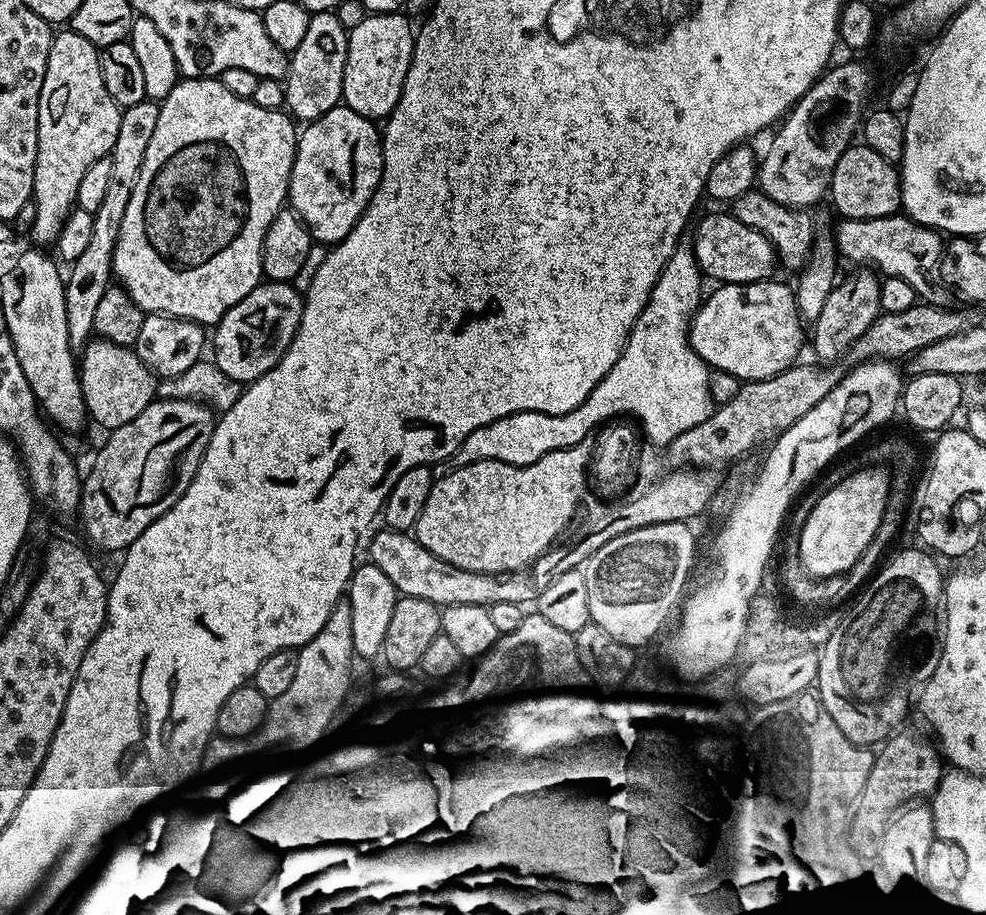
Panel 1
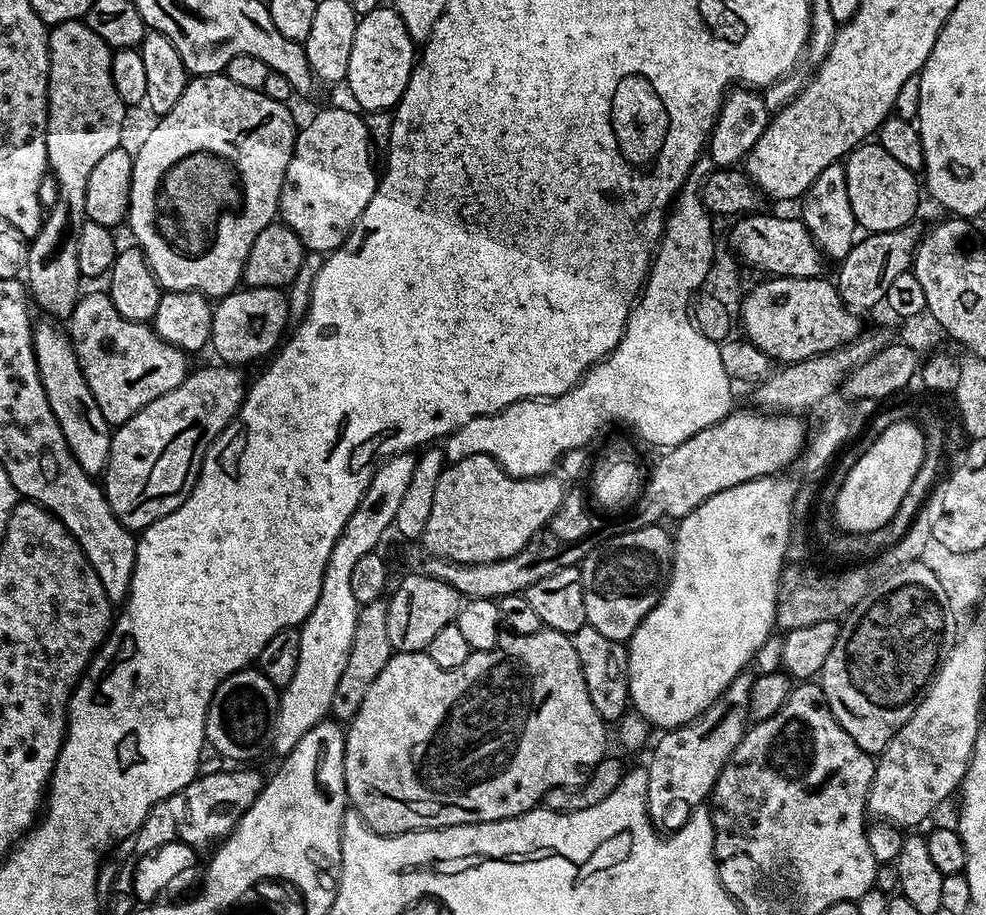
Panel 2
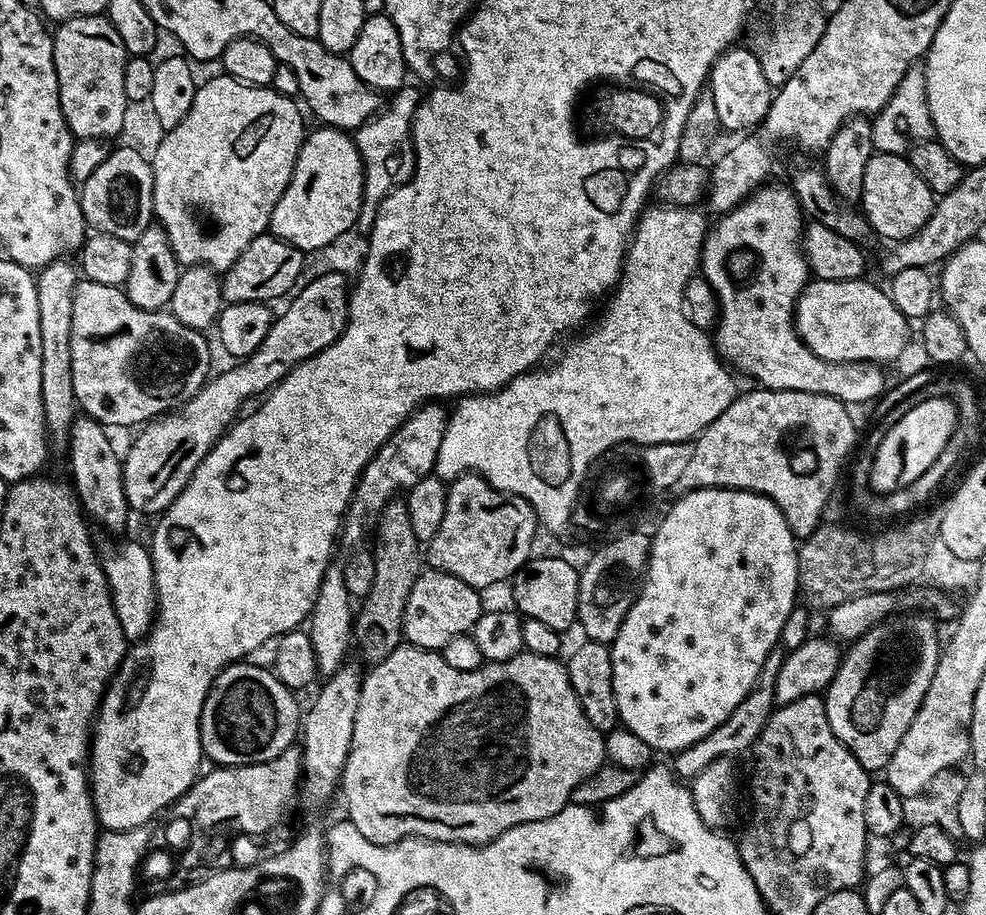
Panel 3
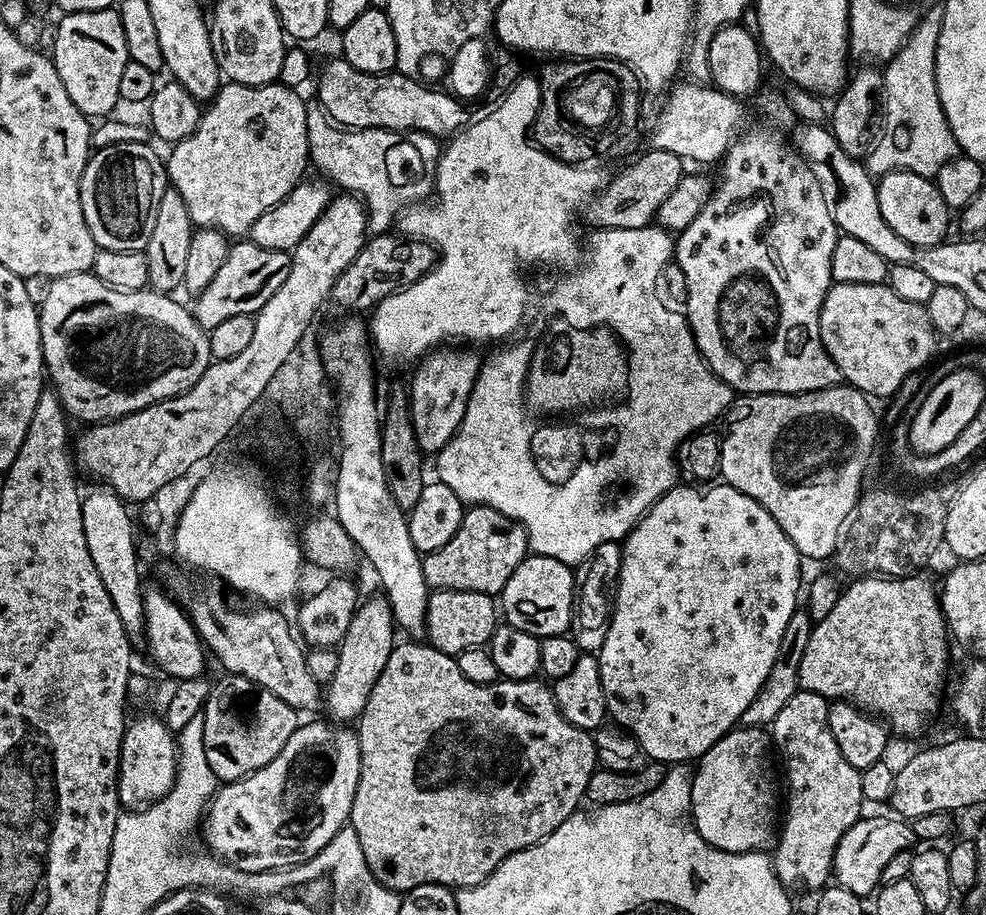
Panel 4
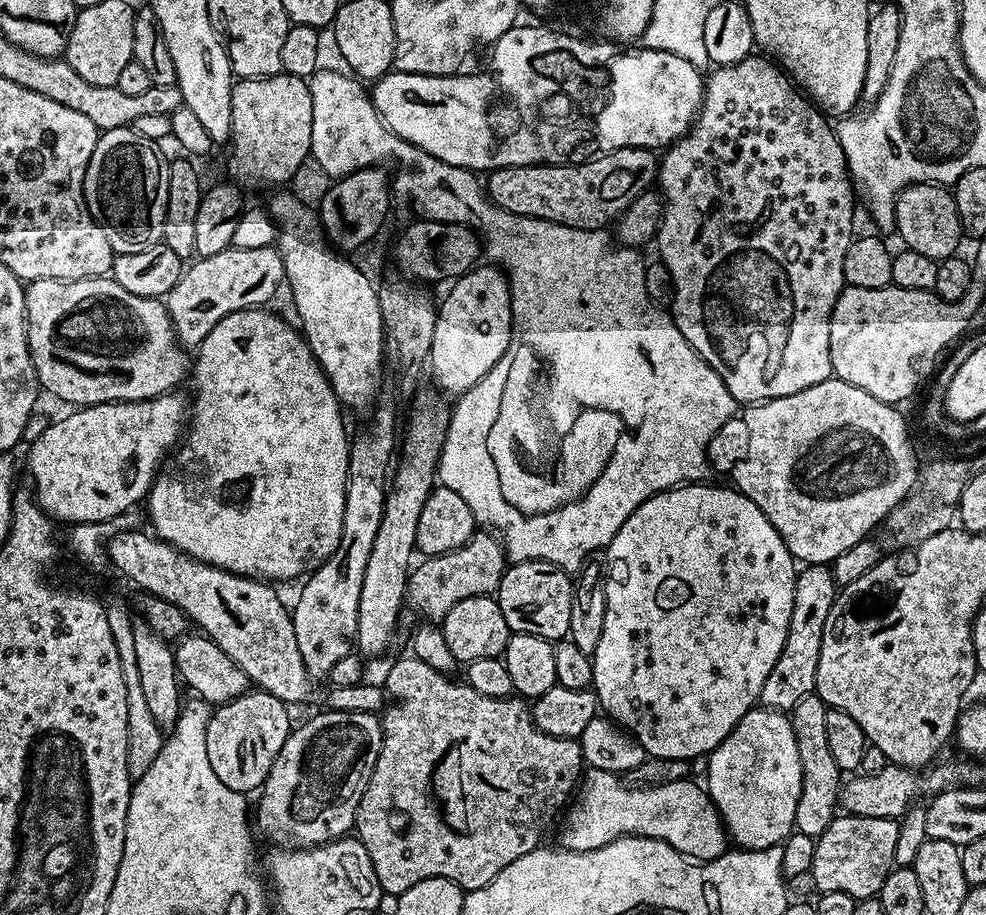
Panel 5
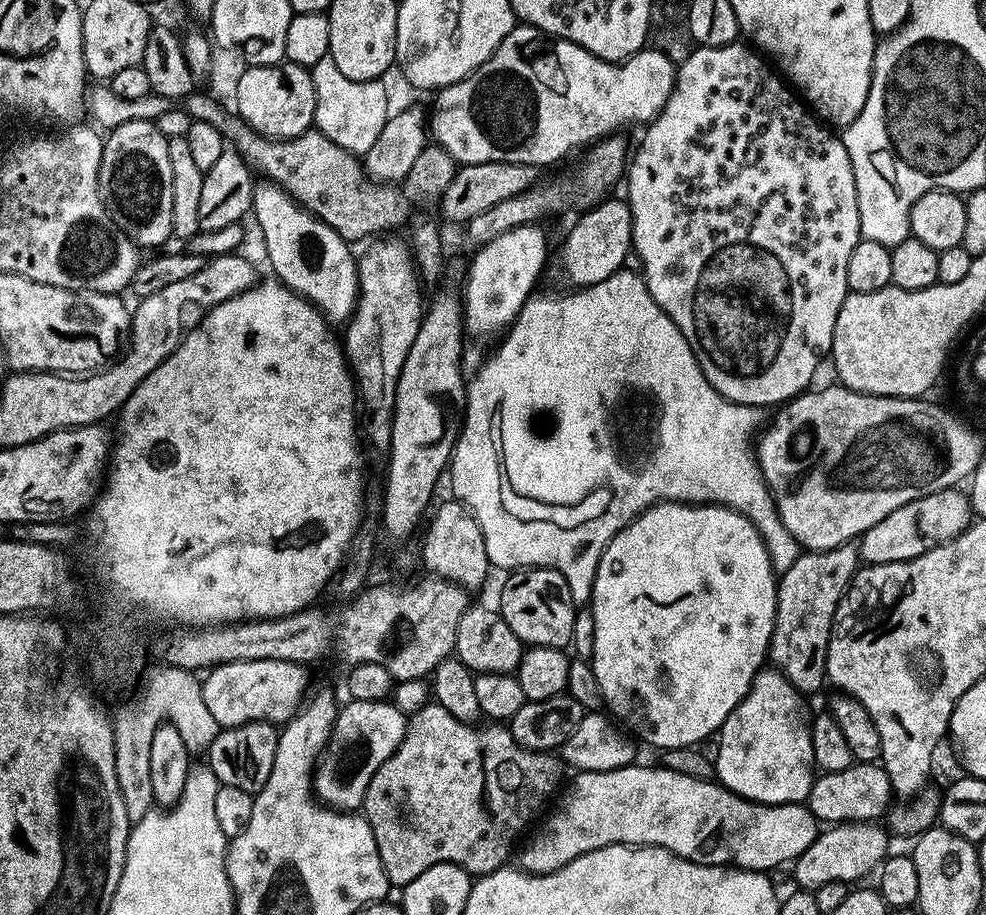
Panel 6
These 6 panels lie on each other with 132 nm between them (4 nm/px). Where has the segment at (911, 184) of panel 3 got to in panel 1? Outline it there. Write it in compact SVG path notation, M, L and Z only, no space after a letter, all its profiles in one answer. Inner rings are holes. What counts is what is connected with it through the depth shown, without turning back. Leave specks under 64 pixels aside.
M863 142L849 146L838 158L832 171L830 201L846 220L865 220L866 218L886 218L901 211L900 174L897 165L870 150Z

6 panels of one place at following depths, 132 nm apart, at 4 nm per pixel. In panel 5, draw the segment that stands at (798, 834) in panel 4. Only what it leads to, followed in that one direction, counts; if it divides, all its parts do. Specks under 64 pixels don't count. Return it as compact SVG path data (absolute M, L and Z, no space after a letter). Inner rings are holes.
M813 694L802 698L802 702L798 702L798 706L794 706L790 713L798 754L802 758L802 794L798 798L795 831L809 838L820 836L826 826L836 819L838 801L842 795L842 770L834 762L834 754L830 754L830 742L826 738L828 709L824 699Z

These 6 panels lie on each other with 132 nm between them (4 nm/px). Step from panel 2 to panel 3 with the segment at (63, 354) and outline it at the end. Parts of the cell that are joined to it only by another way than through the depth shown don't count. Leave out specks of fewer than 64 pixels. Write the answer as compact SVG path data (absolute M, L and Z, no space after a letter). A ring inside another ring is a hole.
M83 414L77 415L72 429L68 435L68 447L66 455L68 455L68 468L72 471L70 483L76 493L76 498L80 502L80 507L84 509L87 519L93 525L101 524L108 532L120 532L124 528L124 523L130 517L130 509L126 502L126 494L124 493L124 466L122 463L121 453L116 453L116 448L112 445L112 440L108 437L109 429L105 425L99 424L97 420Z

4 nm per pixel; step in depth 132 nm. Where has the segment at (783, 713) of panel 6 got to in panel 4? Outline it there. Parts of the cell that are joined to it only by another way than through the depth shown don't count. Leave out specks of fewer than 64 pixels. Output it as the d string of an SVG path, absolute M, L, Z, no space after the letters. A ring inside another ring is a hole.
M737 726L695 765L696 777L690 780L690 820L710 846L723 852L759 852L773 843L782 808L776 805L772 789L768 748L770 736L763 727Z

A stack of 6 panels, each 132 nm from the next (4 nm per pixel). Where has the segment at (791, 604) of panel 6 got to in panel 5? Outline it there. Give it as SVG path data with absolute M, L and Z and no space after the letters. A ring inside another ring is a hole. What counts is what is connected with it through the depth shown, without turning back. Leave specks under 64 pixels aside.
M810 564L797 571L794 610L790 614L786 642L782 646L782 654L778 654L778 662L774 662L774 670L770 670L770 678L766 678L766 683L760 691L759 703L763 707L788 714L794 706L798 706L798 702L802 702L802 698L815 693L818 650L822 650L822 630L826 626L832 603L836 601L837 591L831 567Z

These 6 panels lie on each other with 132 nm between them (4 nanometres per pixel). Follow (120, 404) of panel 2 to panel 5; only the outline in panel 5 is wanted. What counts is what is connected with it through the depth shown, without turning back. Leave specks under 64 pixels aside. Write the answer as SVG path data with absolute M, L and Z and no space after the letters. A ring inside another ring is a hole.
M110 278L95 280L33 280L24 290L24 309L28 320L28 349L36 378L45 393L57 396L60 400L72 404L68 406L87 406L90 404L115 404L121 400L152 400L155 396L171 393L180 383L185 383L190 372L190 356L182 350L172 328L172 320L168 317L168 309L159 299L142 298L138 294L130 294L130 290L122 290L118 282Z

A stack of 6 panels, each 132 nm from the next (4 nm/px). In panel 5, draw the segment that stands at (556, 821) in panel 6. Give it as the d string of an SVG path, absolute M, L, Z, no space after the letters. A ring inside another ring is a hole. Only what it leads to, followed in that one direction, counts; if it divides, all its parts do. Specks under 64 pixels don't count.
M590 768L583 775L575 798L565 811L567 814L558 834L559 845L565 851L589 852L616 841L618 837L633 835L665 841L680 853L700 862L713 860L727 851L727 829L711 797L701 785L699 787L693 783L694 781L687 779L666 783L663 786L646 787L633 784L624 786L619 780L621 779L615 773L596 768Z

